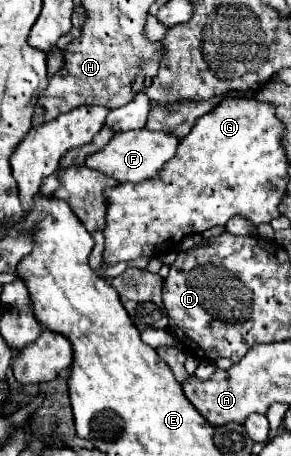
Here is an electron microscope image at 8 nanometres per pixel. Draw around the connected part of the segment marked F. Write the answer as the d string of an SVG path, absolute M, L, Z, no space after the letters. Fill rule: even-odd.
M146 128L142 130L130 130L124 134L114 134L112 140L98 152L90 154L84 162L84 166L98 170L106 176L112 176L116 182L144 182L164 168L164 164L176 154L178 140L166 132L150 132Z

